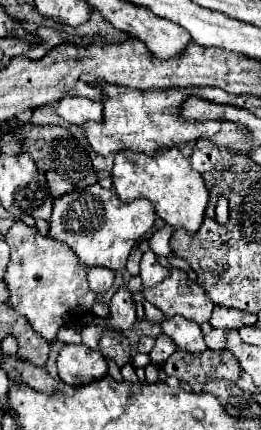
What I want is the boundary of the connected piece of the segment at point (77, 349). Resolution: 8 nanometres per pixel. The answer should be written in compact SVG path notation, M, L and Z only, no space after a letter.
M64 345L58 355L58 375L68 387L80 387L88 385L90 381L98 381L108 375L108 365L102 353L90 351L86 345Z

